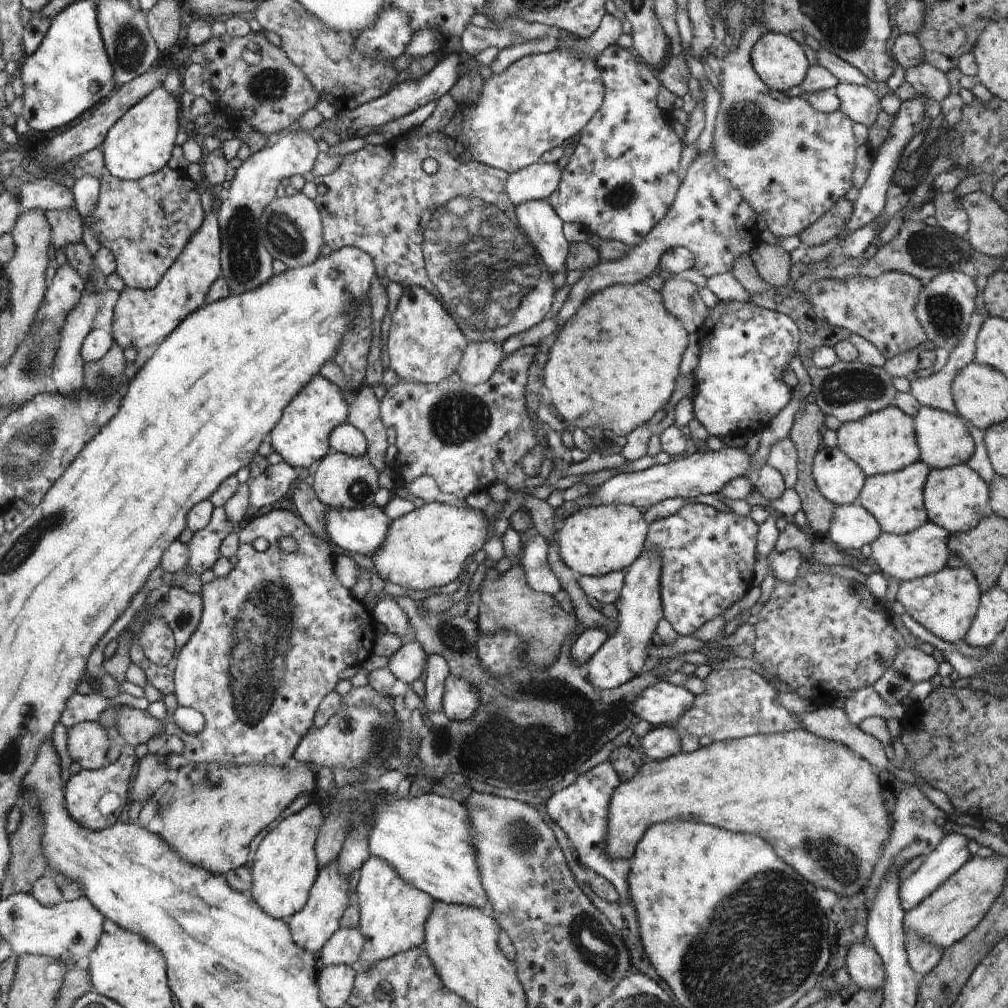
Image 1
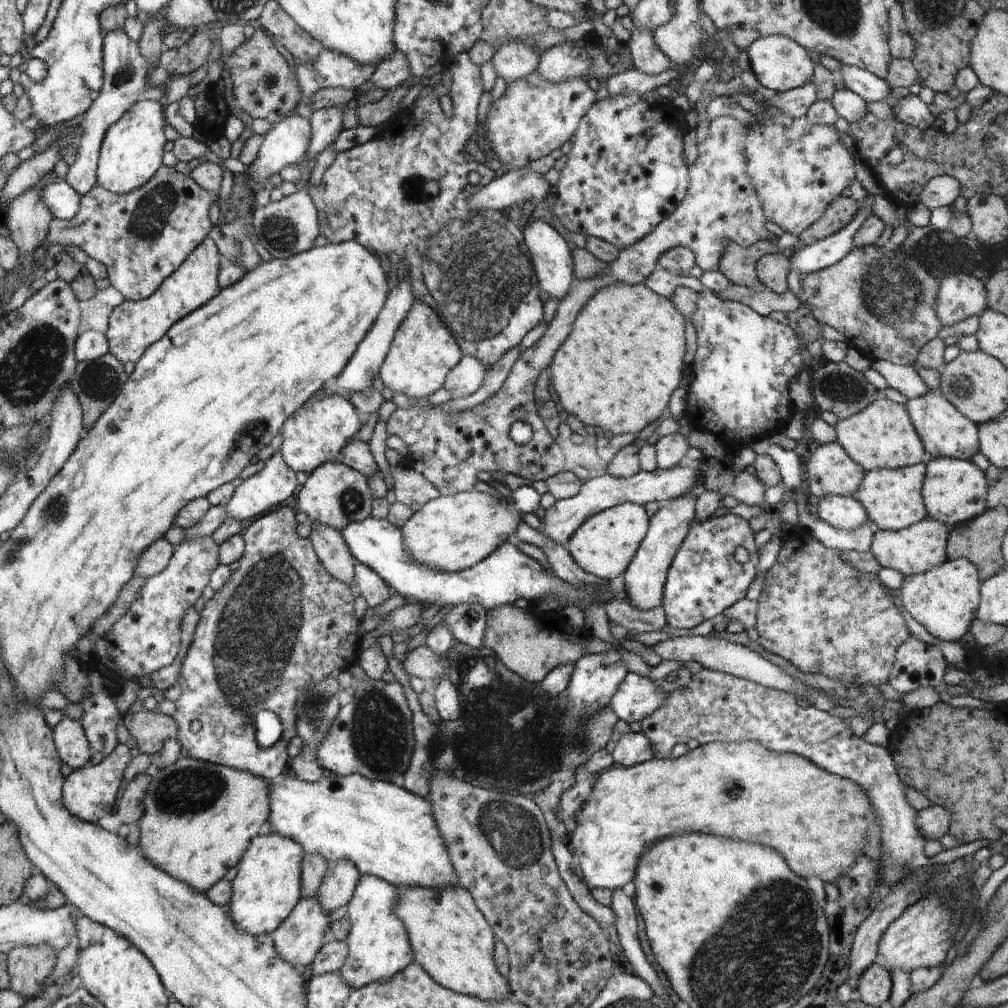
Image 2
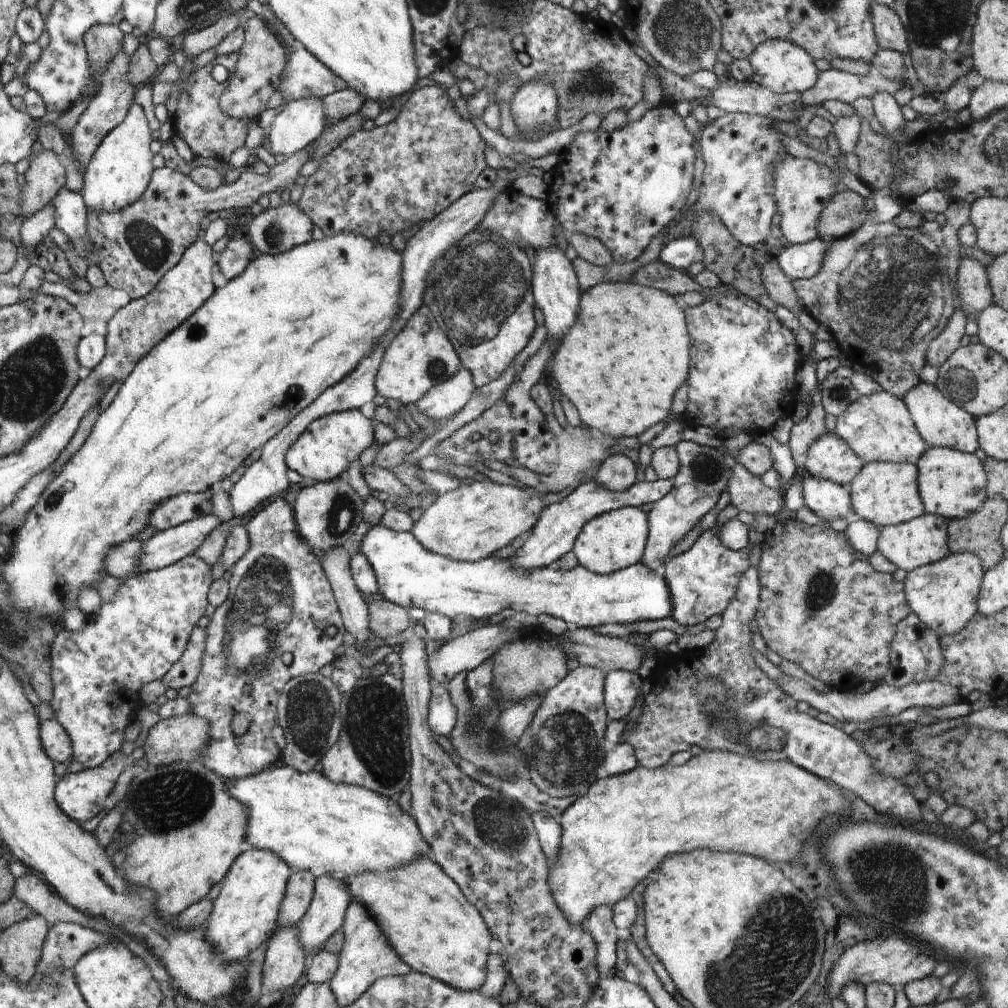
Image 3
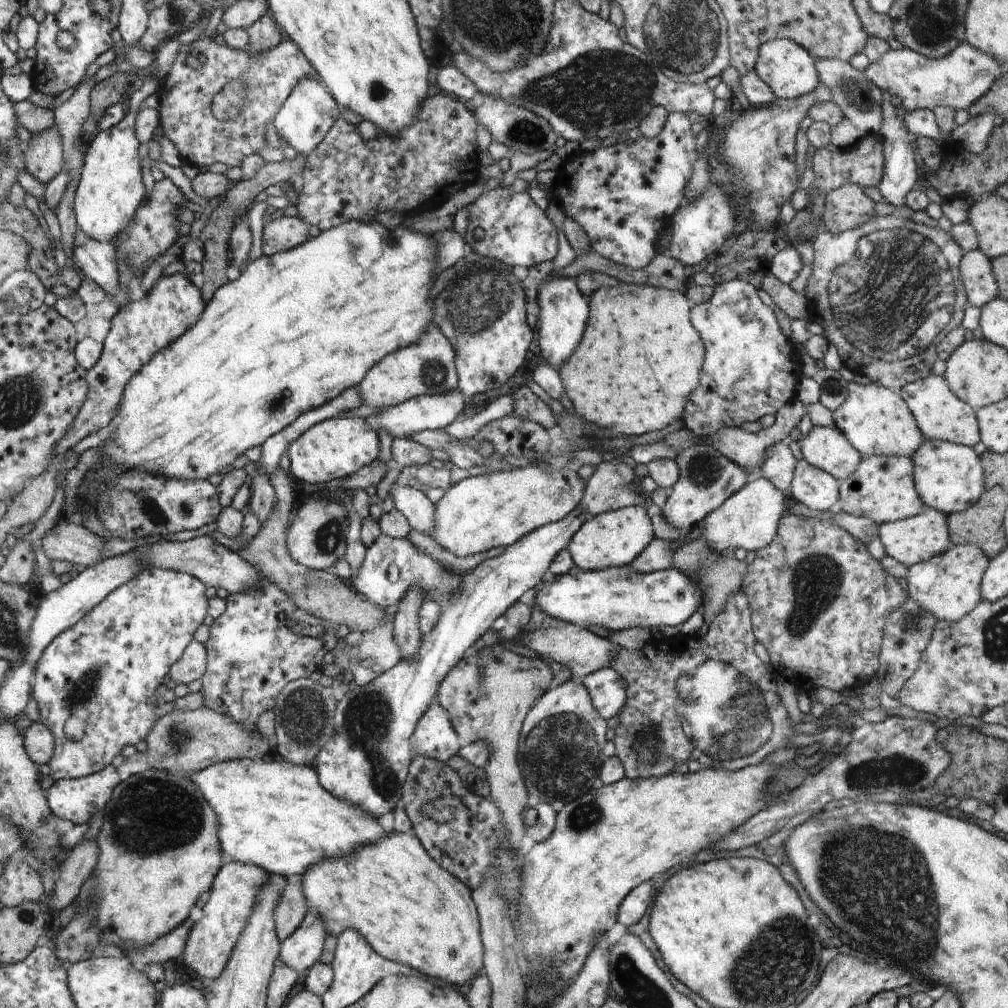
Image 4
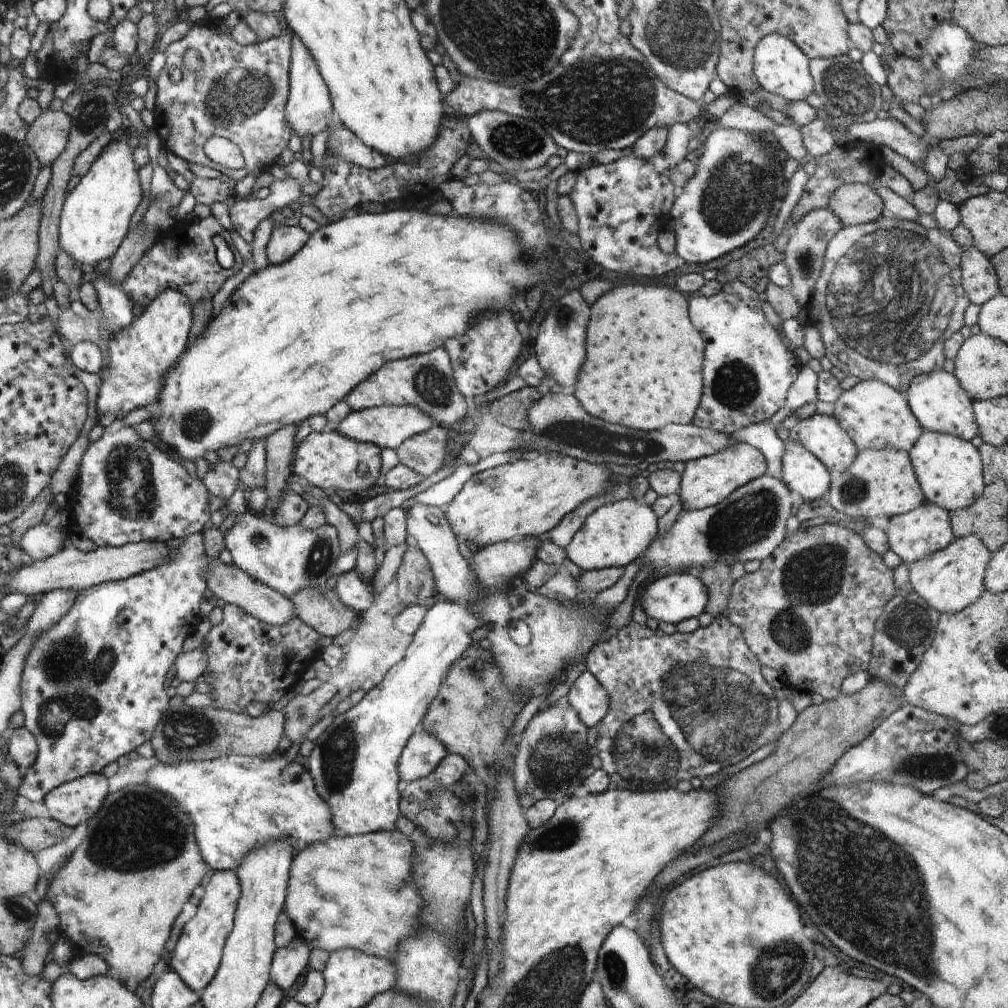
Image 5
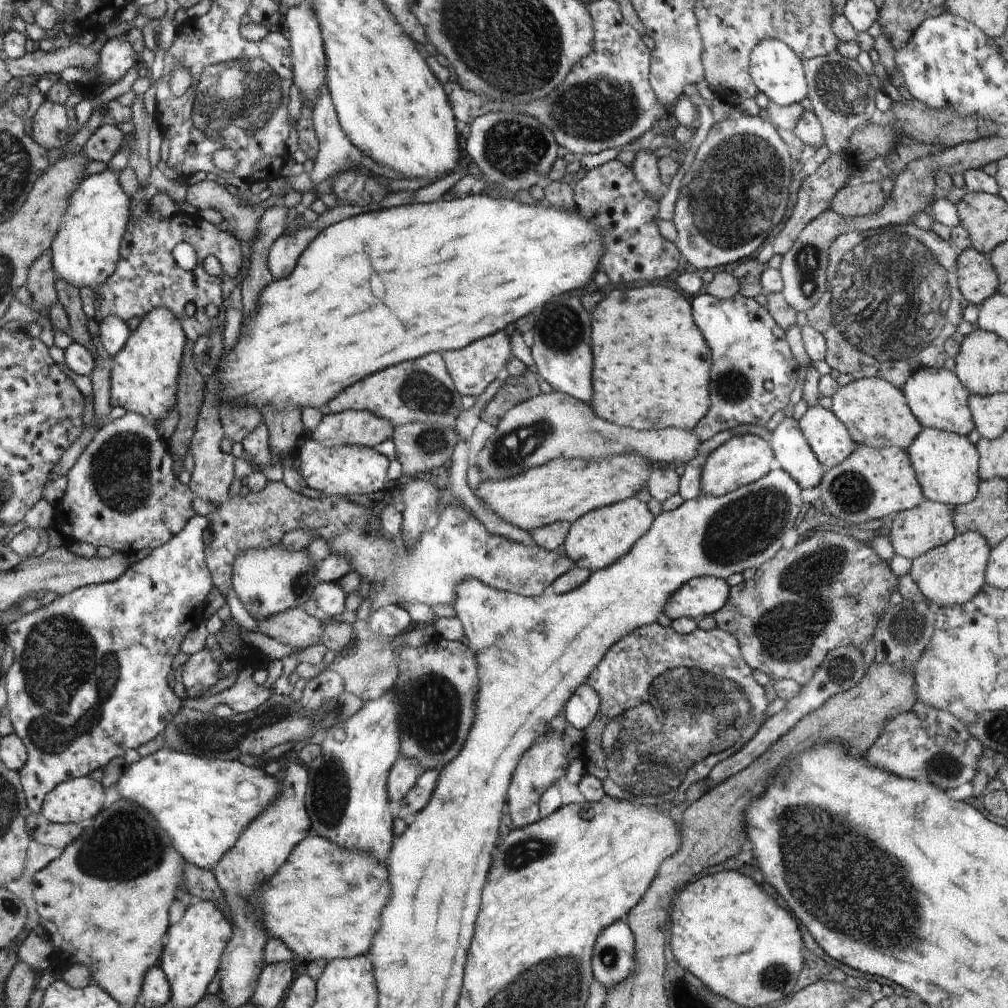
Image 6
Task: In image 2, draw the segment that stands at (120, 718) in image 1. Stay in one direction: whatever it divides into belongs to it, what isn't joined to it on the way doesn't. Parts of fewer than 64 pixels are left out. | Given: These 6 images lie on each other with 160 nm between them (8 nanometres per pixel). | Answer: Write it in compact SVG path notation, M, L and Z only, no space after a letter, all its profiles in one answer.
M143 709L137 713L127 713L124 724L136 738L141 753L160 754L168 740L177 739L179 726L173 717Z

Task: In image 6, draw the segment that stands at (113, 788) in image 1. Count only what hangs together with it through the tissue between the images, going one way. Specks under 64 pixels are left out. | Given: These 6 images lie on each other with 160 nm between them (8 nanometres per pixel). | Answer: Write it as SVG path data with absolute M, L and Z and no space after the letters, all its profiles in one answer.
M88 775L68 779L47 794L41 819L53 823L79 823L96 816L104 802L102 784Z

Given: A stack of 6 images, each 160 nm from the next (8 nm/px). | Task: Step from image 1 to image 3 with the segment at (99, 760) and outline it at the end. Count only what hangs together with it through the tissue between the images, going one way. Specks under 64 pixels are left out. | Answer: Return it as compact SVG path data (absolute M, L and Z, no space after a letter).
M56 720L41 722L44 750L52 762L70 763L73 758L73 744L66 729Z

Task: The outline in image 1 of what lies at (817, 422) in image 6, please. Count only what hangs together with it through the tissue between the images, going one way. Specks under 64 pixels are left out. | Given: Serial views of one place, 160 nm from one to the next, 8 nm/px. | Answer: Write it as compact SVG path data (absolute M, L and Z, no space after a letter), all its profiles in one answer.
M821 446L813 458L812 476L822 496L835 505L857 503L867 476L837 446Z

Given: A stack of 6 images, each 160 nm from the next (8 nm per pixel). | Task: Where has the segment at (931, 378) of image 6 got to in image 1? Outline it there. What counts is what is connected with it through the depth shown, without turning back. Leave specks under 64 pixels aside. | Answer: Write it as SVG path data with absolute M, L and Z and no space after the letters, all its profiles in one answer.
M921 406L913 419L921 461L925 462L931 470L968 462L974 452L975 444L961 417L928 406Z

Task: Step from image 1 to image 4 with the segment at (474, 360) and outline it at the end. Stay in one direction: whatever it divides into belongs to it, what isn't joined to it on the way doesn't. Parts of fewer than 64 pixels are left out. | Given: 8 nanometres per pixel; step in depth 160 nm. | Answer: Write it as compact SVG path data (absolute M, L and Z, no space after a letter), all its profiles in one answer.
M458 388L455 392L430 396L420 395L419 397L411 398L403 403L391 406L388 410L366 420L374 430L384 428L392 434L393 438L409 437L412 433L417 433L418 431L433 431L448 426L450 422L457 420L457 416L465 409L466 403L466 397Z

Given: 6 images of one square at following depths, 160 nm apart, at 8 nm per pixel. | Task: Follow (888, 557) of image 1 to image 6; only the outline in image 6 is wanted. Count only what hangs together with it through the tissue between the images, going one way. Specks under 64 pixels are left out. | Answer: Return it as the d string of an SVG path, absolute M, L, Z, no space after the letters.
M924 497L915 507L896 513L888 535L896 555L914 560L937 546L948 544L957 532L950 506Z

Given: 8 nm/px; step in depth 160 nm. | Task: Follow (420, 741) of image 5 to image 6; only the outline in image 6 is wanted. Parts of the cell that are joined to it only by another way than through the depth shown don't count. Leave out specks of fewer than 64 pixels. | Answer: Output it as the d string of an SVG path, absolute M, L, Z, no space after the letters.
M401 756L391 769L390 780L387 782L394 804L398 804L414 788L424 768L417 760Z

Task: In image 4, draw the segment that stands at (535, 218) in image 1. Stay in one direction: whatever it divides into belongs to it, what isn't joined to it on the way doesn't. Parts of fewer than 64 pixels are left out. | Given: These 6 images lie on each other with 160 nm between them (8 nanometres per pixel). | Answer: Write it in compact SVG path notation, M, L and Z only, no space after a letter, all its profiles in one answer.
M556 275L547 281L542 282L542 287L537 292L538 304L540 307L540 324L537 333L540 335L538 340L540 350L545 362L554 369L557 369L578 346L580 338L584 334L586 328L586 321L590 316L588 298L582 293L576 282L572 277L565 277L564 275Z

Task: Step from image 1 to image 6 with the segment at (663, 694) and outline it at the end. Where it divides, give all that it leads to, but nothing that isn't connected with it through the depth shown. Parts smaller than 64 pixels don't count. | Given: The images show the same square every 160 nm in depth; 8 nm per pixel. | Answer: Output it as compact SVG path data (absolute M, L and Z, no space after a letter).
M586 682L566 702L565 719L574 729L585 730L598 716L601 704L602 699L598 691Z

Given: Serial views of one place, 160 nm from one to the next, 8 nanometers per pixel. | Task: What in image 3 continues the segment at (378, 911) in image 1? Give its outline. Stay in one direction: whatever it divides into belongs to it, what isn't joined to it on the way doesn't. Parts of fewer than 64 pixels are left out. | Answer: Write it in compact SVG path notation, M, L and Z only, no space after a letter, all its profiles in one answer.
M361 902L351 903L347 909L342 934L345 937L338 954L338 972L329 982L340 1006L351 1005L354 1001L358 1001L380 977L408 975L412 971L411 966L400 958L395 947L387 939L387 935L383 933L382 927Z

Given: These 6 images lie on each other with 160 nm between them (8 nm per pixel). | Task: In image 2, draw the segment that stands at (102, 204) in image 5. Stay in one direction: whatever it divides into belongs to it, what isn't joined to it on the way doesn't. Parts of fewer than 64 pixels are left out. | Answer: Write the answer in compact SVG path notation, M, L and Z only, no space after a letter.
M158 101L133 102L104 135L97 162L97 184L116 194L130 193L151 180L162 168L164 154L164 110Z

